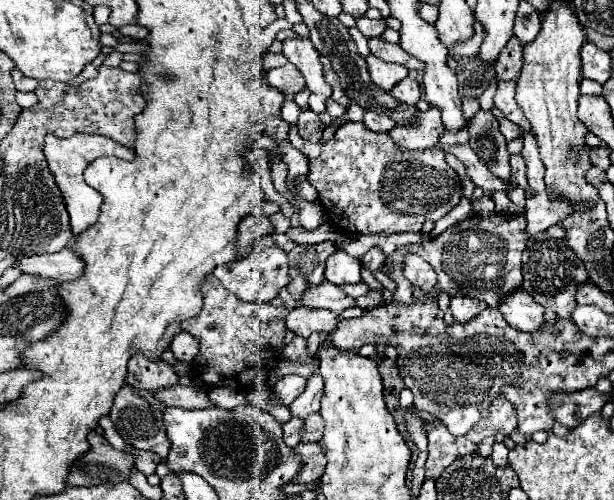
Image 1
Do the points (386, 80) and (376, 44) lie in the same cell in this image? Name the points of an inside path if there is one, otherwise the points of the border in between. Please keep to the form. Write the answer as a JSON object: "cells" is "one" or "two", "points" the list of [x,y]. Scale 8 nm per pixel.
{"cells":"two","points":[[371,54],[390,63],[399,63],[400,65],[405,65],[409,70]]}

